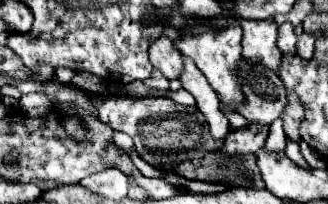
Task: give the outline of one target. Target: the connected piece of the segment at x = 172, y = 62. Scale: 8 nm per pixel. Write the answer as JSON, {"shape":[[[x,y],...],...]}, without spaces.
{"shape":[[[164,26],[164,34],[150,46],[152,66],[160,70],[168,80],[180,78],[184,70],[184,56],[174,46],[176,40],[178,40],[178,32],[174,32],[170,26]]]}

